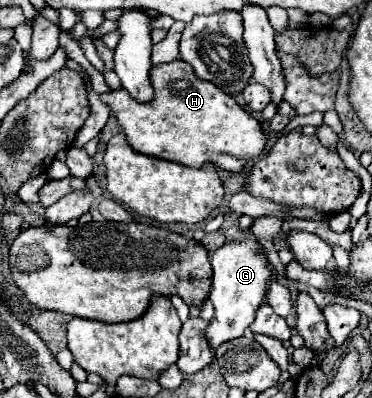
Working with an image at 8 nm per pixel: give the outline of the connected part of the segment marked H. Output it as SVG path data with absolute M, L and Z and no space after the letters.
M174 59L170 63L152 65L150 83L154 95L148 103L138 103L122 87L100 95L134 151L188 167L202 167L210 161L230 173L240 173L262 153L266 135L260 123L246 113L232 95L220 91L210 81L196 79L186 61Z

